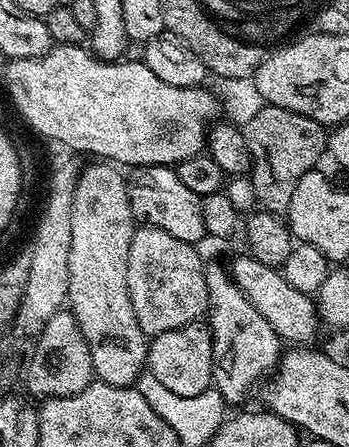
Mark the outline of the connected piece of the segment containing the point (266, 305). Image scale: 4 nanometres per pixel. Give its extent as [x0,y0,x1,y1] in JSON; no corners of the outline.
[228,255,320,342]

